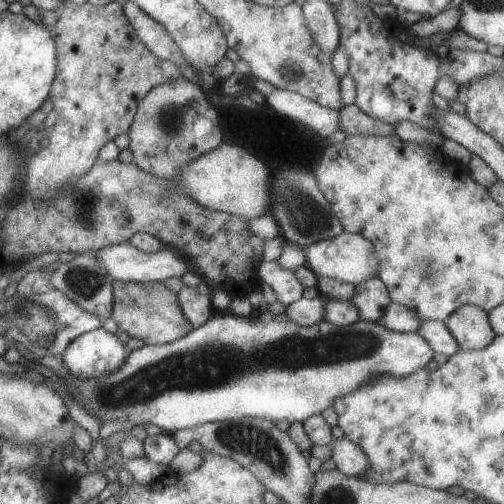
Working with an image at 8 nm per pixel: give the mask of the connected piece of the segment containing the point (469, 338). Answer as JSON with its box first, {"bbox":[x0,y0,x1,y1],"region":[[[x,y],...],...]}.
{"bbox":[444,305,496,350],"region":[[[476,305],[460,306],[444,324],[464,350],[484,349],[496,338],[488,312]]]}

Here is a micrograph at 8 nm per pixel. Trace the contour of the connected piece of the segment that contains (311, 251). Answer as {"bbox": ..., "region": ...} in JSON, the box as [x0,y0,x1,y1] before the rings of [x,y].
{"bbox":[302,231,380,286],"region":[[[343,231],[342,234],[334,238],[324,239],[315,242],[310,246],[302,247],[302,252],[306,254],[307,266],[315,272],[317,277],[334,278],[340,281],[352,283],[355,286],[378,277],[380,260],[376,250],[367,238],[362,238],[362,234]]]}

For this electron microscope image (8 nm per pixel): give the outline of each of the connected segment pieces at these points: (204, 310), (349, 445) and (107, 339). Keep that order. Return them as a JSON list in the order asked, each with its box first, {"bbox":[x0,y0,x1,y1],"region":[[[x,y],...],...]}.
[{"bbox":[177,285,212,329],"region":[[[182,285],[177,296],[186,320],[193,324],[194,329],[210,320],[212,316],[211,295],[201,294],[196,287]]]},{"bbox":[330,436,370,477],"region":[[[346,436],[330,444],[332,460],[342,474],[350,477],[362,476],[370,468],[370,460],[364,451]]]},{"bbox":[62,326,128,380],"region":[[[100,326],[70,342],[62,358],[64,367],[74,378],[88,380],[118,370],[128,351],[127,345],[122,344],[116,334]]]}]

